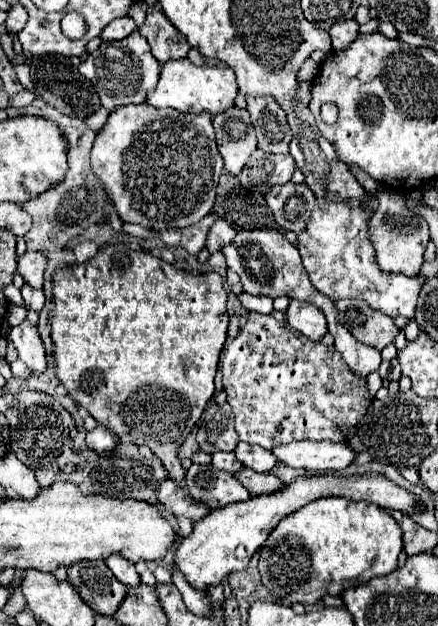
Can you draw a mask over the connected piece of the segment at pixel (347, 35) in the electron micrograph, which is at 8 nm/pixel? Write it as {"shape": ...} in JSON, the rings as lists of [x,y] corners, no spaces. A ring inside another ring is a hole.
{"shape":[[[355,19],[341,21],[341,23],[333,25],[329,33],[333,39],[333,49],[345,49],[359,37],[359,23]]]}

